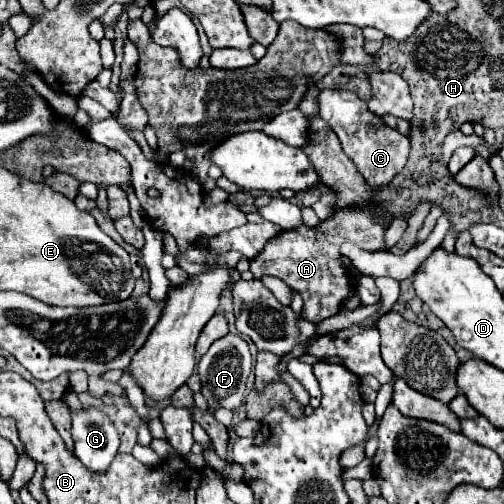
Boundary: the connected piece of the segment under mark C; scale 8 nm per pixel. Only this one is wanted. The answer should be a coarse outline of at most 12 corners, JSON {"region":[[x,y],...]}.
{"region":[[321,91],[319,109],[371,185],[389,185],[409,139],[353,91]]}

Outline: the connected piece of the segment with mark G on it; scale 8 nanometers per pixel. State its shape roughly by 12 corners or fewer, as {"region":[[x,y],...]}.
{"region":[[71,411],[75,457],[105,471],[119,449],[111,417]]}

